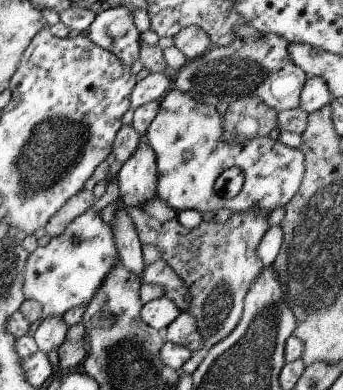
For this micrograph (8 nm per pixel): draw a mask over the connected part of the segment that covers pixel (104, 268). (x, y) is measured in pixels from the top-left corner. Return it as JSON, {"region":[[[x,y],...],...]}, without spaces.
{"region":[[[90,206],[75,217],[59,237],[29,253],[22,291],[24,300],[34,300],[42,306],[41,318],[61,316],[69,309],[87,306],[107,273],[116,267],[118,254],[114,232],[111,223],[107,224],[101,219],[101,213],[95,213]]]}

